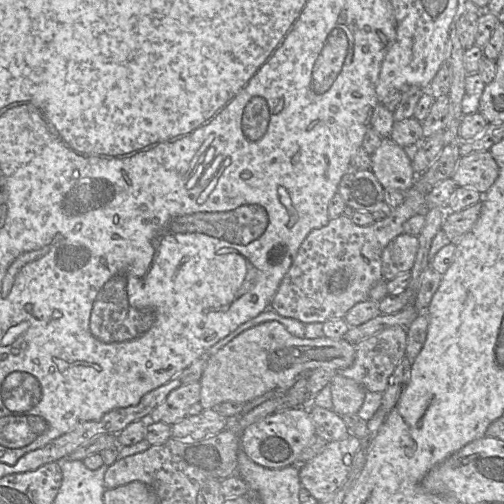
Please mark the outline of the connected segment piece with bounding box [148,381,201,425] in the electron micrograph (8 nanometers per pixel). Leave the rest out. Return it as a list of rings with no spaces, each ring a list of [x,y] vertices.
[[[195,381],[171,391],[149,415],[148,421],[173,425],[188,415],[189,408],[200,401],[201,383]]]

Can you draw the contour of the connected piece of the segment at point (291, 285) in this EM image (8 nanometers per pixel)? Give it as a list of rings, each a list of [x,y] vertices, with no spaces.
[[[413,188],[405,192],[404,201],[391,214],[368,226],[355,224],[349,214],[330,219],[329,223],[309,233],[282,279],[271,306],[277,314],[294,318],[304,324],[324,323],[345,318],[357,303],[369,299],[371,288],[381,279],[384,248],[403,233],[404,223],[412,216],[426,211],[426,194]]]

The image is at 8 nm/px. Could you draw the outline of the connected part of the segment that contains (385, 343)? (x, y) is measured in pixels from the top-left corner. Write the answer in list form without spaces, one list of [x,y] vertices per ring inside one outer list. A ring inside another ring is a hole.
[[[393,326],[355,344],[355,359],[352,365],[337,369],[336,373],[355,380],[366,391],[383,393],[396,366],[406,355],[407,328]]]

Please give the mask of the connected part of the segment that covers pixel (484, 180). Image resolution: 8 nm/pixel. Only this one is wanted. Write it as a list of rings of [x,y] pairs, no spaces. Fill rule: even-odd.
[[[489,150],[461,156],[452,179],[459,187],[473,187],[484,195],[495,183],[499,166]]]

